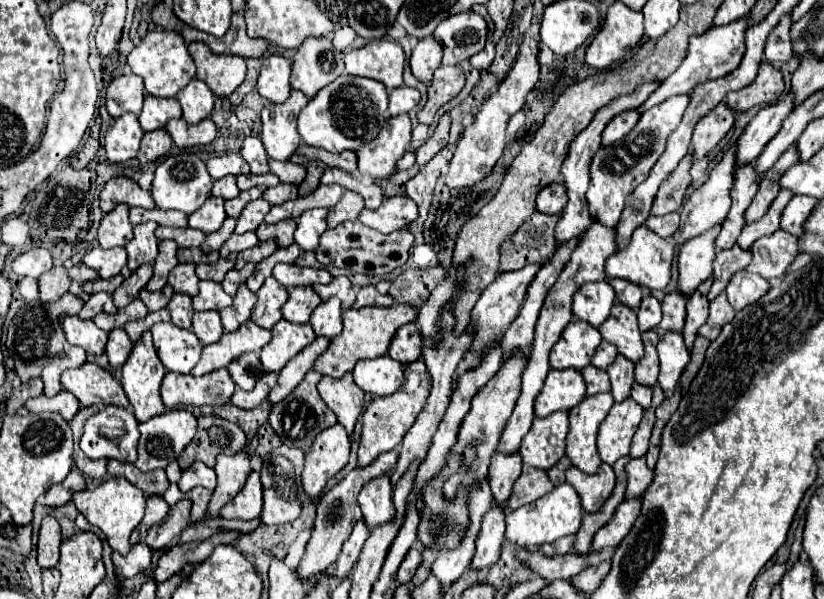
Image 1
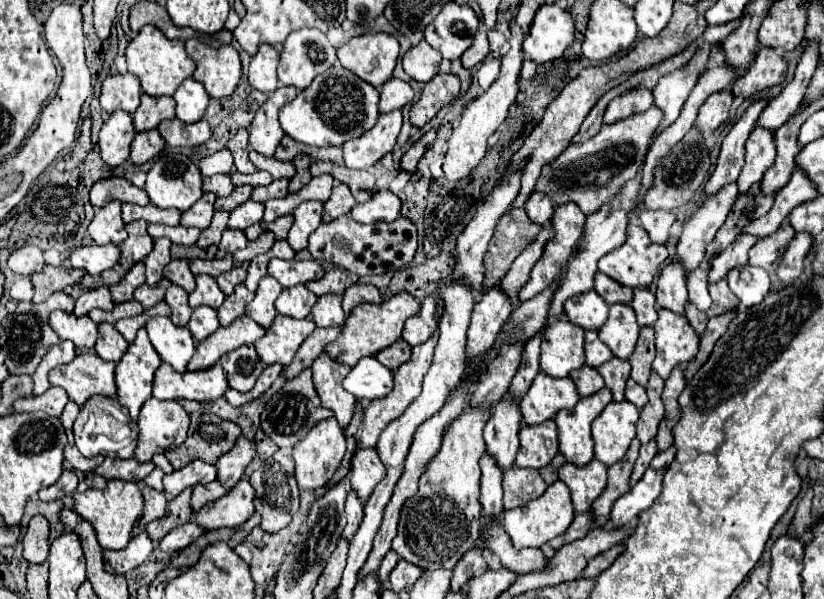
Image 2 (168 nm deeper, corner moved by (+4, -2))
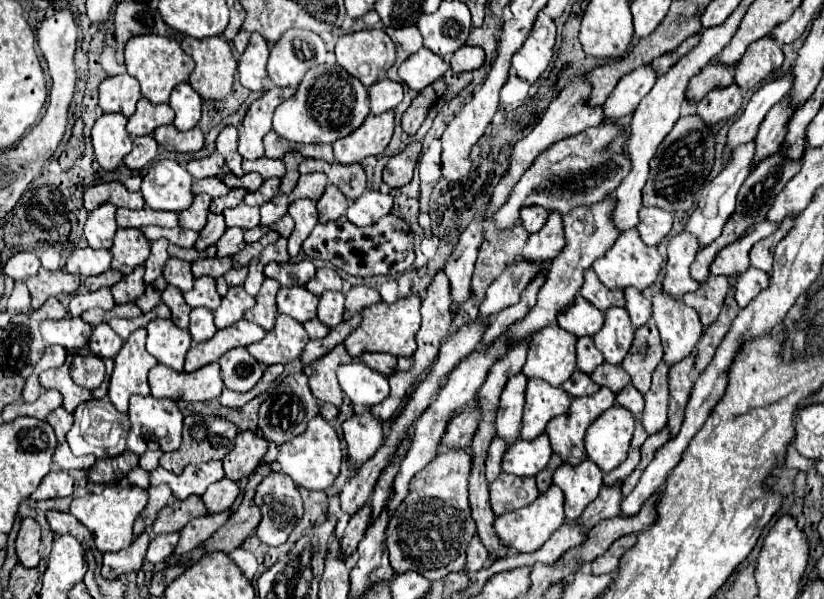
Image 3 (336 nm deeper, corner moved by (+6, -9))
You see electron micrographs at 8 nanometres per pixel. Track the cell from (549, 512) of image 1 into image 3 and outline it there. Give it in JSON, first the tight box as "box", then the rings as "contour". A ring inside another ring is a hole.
{"box":[495,484,565,552],"contour":[[[551,484],[547,492],[539,494],[529,506],[501,514],[495,518],[495,534],[503,544],[507,544],[511,550],[517,552],[533,552],[545,544],[545,540],[565,524],[565,514],[563,514],[563,492],[559,486]]]}

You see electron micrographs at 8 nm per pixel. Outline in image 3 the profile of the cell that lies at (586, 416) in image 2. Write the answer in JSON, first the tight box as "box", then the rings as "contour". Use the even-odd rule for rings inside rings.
{"box":[545,388,615,464],"contour":[[[601,388],[597,394],[579,396],[571,400],[569,412],[549,420],[545,434],[549,436],[551,448],[567,464],[579,464],[587,458],[585,452],[585,430],[589,424],[601,416],[607,408],[615,404],[615,396],[609,388]]]}

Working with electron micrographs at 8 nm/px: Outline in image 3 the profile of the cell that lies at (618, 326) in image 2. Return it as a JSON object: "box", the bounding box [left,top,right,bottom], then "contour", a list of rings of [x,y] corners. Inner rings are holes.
{"box":[593,306,633,364],"contour":[[[613,306],[605,310],[605,324],[593,336],[593,342],[609,364],[621,364],[625,352],[629,352],[629,344],[633,342],[633,328],[625,308]]]}

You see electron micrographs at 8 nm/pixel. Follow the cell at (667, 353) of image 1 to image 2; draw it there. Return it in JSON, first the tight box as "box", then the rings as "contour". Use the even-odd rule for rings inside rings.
{"box":[653,309,699,379],"contour":[[[659,309],[659,319],[653,325],[653,329],[655,329],[655,347],[657,347],[653,371],[659,373],[661,379],[667,379],[677,365],[685,365],[695,357],[699,347],[699,335],[689,327],[687,317],[679,317],[677,313],[667,313],[665,309]]]}

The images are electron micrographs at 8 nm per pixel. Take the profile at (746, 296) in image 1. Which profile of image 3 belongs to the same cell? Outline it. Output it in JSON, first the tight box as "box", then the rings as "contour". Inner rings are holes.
{"box":[735,268,769,308],"contour":[[[749,268],[747,272],[735,278],[735,298],[739,308],[745,308],[761,290],[769,286],[769,274],[757,268]]]}

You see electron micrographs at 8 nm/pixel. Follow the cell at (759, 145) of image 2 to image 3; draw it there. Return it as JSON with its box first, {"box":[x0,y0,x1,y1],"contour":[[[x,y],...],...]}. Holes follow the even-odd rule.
{"box":[753,98,795,166],"contour":[[[783,98],[779,104],[775,104],[769,114],[765,116],[765,120],[761,122],[759,134],[755,138],[757,144],[757,160],[753,162],[753,166],[763,160],[765,156],[771,156],[773,152],[777,152],[777,148],[781,148],[785,134],[787,134],[787,124],[793,116],[795,108],[789,104],[789,98]]]}

